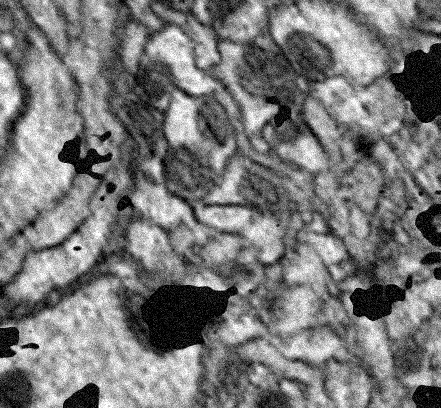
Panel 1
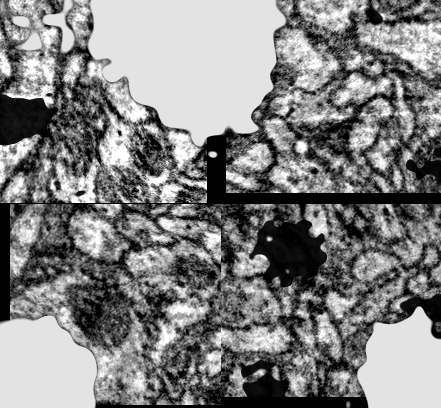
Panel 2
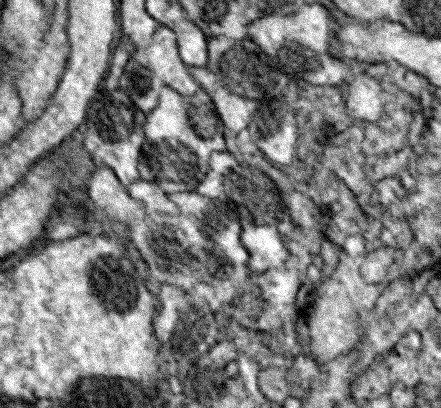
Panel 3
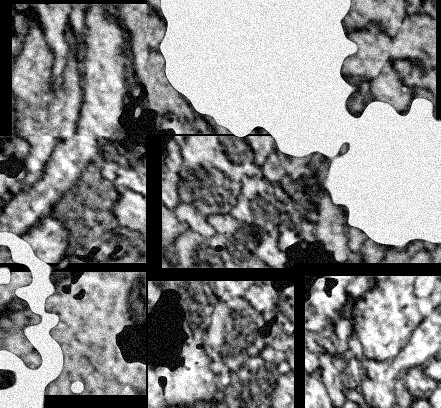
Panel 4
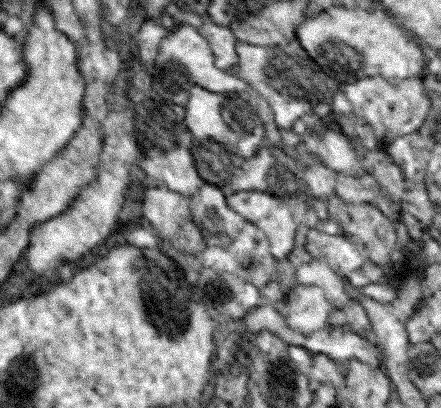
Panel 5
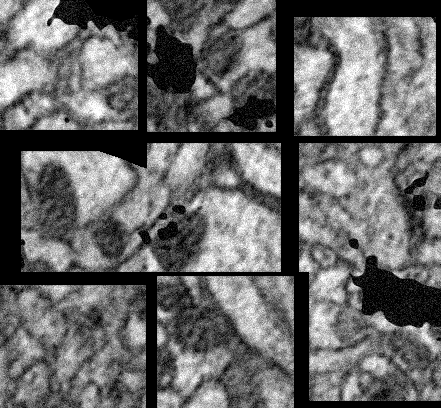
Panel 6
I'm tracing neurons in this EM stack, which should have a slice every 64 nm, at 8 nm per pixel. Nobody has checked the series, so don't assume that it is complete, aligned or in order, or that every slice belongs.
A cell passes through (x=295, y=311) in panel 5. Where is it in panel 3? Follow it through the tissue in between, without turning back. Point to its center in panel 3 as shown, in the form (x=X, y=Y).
(x=262, y=302)

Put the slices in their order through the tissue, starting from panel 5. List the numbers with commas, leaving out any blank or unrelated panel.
5, 1, 2, 6, 3, 4

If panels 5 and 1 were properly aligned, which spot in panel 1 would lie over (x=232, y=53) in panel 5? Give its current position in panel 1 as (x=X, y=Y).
(x=214, y=52)

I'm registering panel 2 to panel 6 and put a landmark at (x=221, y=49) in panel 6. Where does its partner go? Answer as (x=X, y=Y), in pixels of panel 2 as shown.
(x=149, y=148)

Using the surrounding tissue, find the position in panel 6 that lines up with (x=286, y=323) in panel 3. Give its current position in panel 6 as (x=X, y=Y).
(x=432, y=233)

